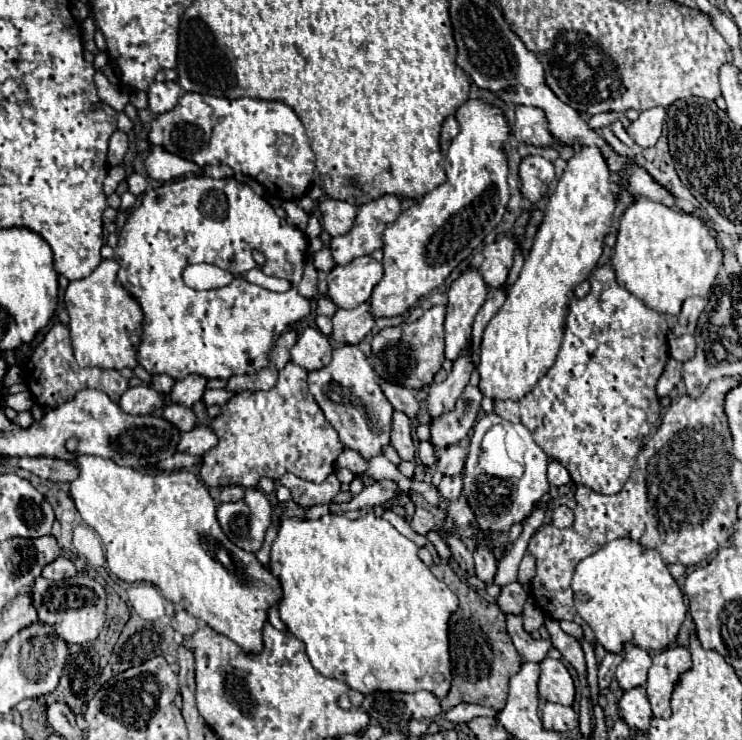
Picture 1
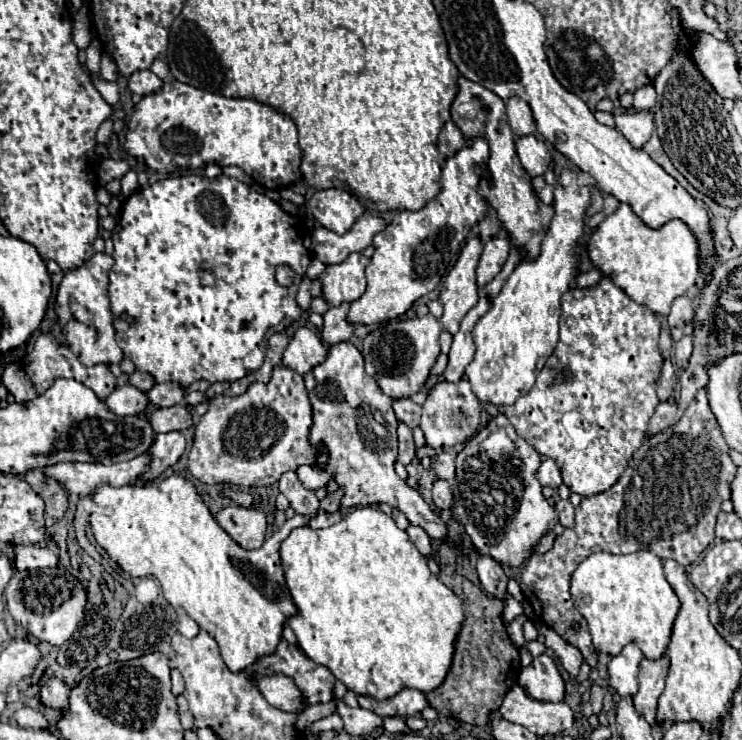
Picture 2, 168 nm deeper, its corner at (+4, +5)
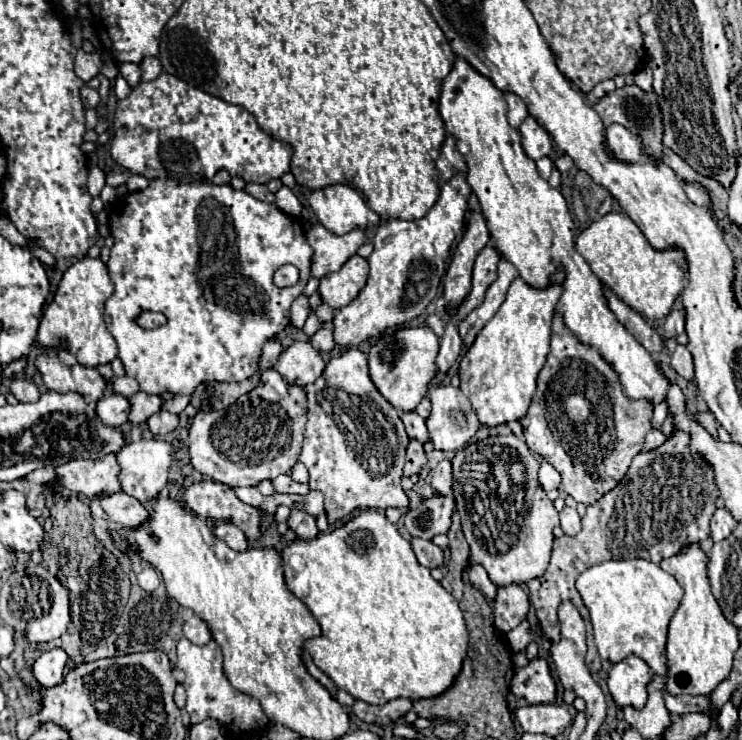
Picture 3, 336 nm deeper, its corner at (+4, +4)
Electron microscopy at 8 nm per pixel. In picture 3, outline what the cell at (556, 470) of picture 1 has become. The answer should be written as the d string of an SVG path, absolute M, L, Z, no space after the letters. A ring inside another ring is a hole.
M550 463L540 465L540 485L544 491L560 487L560 473Z

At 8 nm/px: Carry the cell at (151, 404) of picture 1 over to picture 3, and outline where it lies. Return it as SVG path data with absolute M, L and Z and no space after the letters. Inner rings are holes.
M122 395L102 397L96 405L96 413L100 421L110 427L122 427L128 421L128 409L130 409L130 403Z

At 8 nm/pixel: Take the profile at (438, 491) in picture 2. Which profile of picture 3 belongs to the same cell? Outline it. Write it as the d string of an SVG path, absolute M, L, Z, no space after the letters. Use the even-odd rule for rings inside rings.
M434 495L404 513L404 527L412 537L432 539L440 533L448 533L452 525L450 521L452 511L454 511L452 497Z

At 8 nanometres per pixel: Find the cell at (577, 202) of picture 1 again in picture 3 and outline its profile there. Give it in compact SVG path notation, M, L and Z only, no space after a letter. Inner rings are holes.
M554 273L552 285L542 291L532 289L520 277L514 279L508 289L508 295L506 295L504 303L500 305L500 309L496 311L496 315L482 327L482 331L476 335L476 341L464 353L460 367L458 367L460 389L468 397L480 425L496 427L496 425L502 425L508 421L520 421L526 415L530 399L536 391L536 377L550 351L550 331L552 331L550 325L552 325L556 303L562 293L562 279L564 279L562 273Z

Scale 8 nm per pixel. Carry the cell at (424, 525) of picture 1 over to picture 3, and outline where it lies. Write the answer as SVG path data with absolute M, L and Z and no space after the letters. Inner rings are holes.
M412 539L412 549L416 553L416 559L420 565L434 569L434 567L442 567L444 563L444 555L442 549L436 547L432 541L426 539Z

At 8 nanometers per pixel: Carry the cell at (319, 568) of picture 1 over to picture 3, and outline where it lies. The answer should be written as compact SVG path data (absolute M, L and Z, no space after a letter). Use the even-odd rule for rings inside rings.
M366 509L366 511L360 511L356 517L352 517L350 521L346 521L344 525L332 529L330 533L320 533L312 541L300 541L300 539L292 541L282 553L282 565L284 565L284 577L286 577L288 589L300 601L306 603L306 607L312 611L312 615L318 619L318 623L322 627L322 635L312 639L312 641L306 641L306 649L312 655L314 665L322 673L326 673L338 689L344 689L354 699L362 699L370 705L380 705L380 703L386 703L386 701L392 701L392 699L398 699L398 697L406 697L406 699L412 699L412 701L438 697L446 689L450 689L450 685L454 683L454 679L458 677L458 673L462 669L462 661L466 659L466 651L468 651L468 631L466 631L466 625L464 625L462 611L458 607L458 601L430 575L430 571L426 567L422 567L416 561L416 555L412 551L410 541L406 541L398 533L398 529L386 519L386 515L382 511Z

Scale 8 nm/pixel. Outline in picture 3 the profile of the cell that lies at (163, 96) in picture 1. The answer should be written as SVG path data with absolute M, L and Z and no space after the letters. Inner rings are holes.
M122 63L120 65L120 75L130 83L130 87L140 83L140 67L134 63Z

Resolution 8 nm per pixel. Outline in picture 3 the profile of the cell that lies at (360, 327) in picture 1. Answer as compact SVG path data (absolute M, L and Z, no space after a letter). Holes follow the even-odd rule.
M326 323L322 329L318 329L312 337L310 337L310 345L314 345L314 349L318 349L320 353L328 353L334 349L334 339L332 339L332 323Z

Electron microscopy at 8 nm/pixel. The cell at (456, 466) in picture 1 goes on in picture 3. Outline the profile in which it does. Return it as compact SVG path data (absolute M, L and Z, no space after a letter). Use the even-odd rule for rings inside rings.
M448 459L440 461L440 463L434 467L434 471L430 473L430 485L432 485L432 489L443 496L453 494L452 479L452 463L450 463Z

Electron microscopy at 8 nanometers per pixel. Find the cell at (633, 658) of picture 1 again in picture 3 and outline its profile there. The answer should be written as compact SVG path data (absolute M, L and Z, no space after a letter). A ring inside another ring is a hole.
M636 655L616 663L608 675L608 689L616 705L642 709L648 697L648 683L652 679L650 667Z

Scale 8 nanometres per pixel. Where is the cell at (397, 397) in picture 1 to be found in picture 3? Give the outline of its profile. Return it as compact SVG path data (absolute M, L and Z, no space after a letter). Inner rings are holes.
M408 411L408 413L400 413L400 419L404 421L406 425L406 431L412 439L420 441L420 443L426 443L430 439L430 433L426 429L426 421L416 413L416 411Z

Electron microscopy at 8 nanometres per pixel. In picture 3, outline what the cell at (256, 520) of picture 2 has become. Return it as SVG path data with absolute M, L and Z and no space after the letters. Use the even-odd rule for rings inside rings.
M230 521L218 523L218 525L214 527L214 535L216 535L218 539L222 539L222 541L224 541L230 549L234 549L234 551L246 551L246 549L248 549L248 541L246 541L244 533L242 533L236 525L232 525Z

